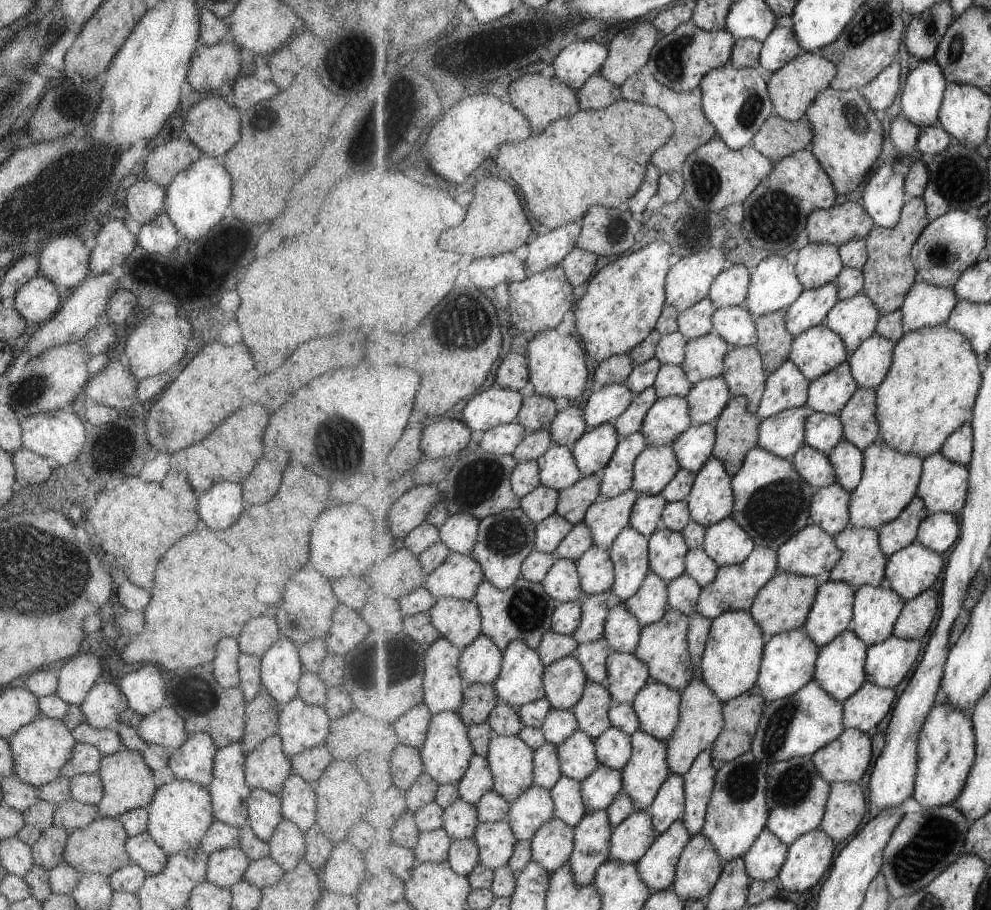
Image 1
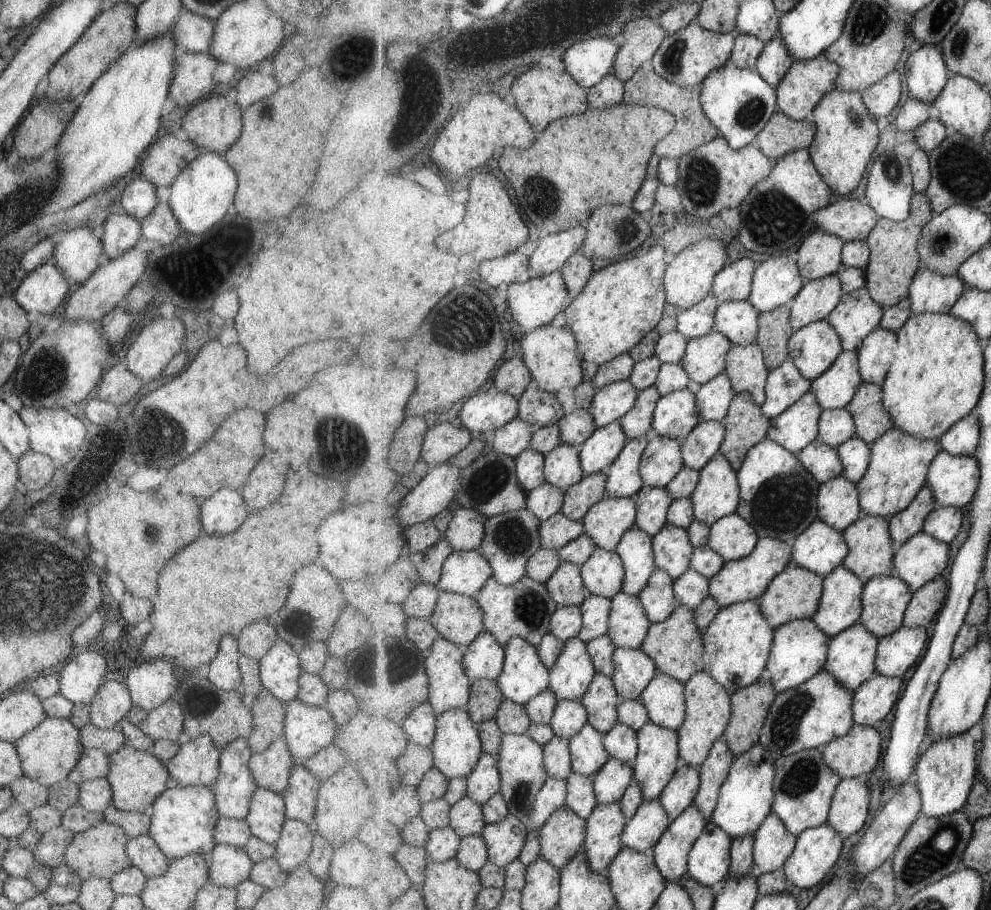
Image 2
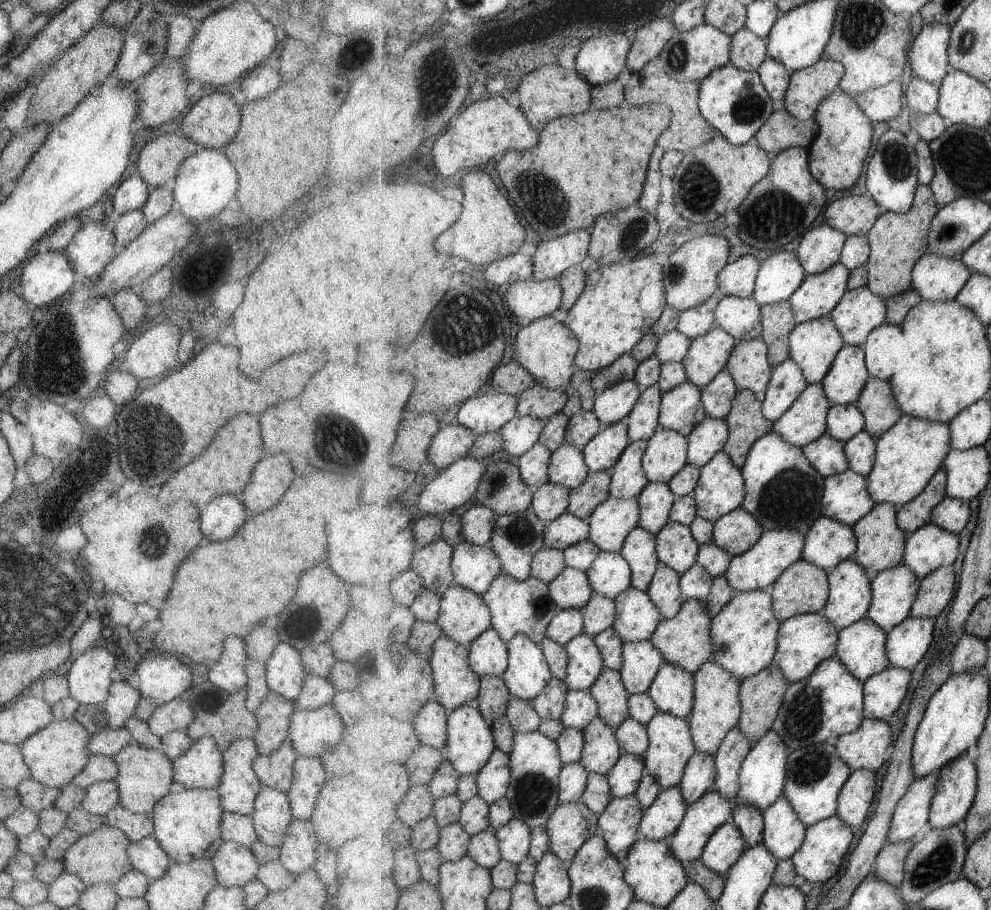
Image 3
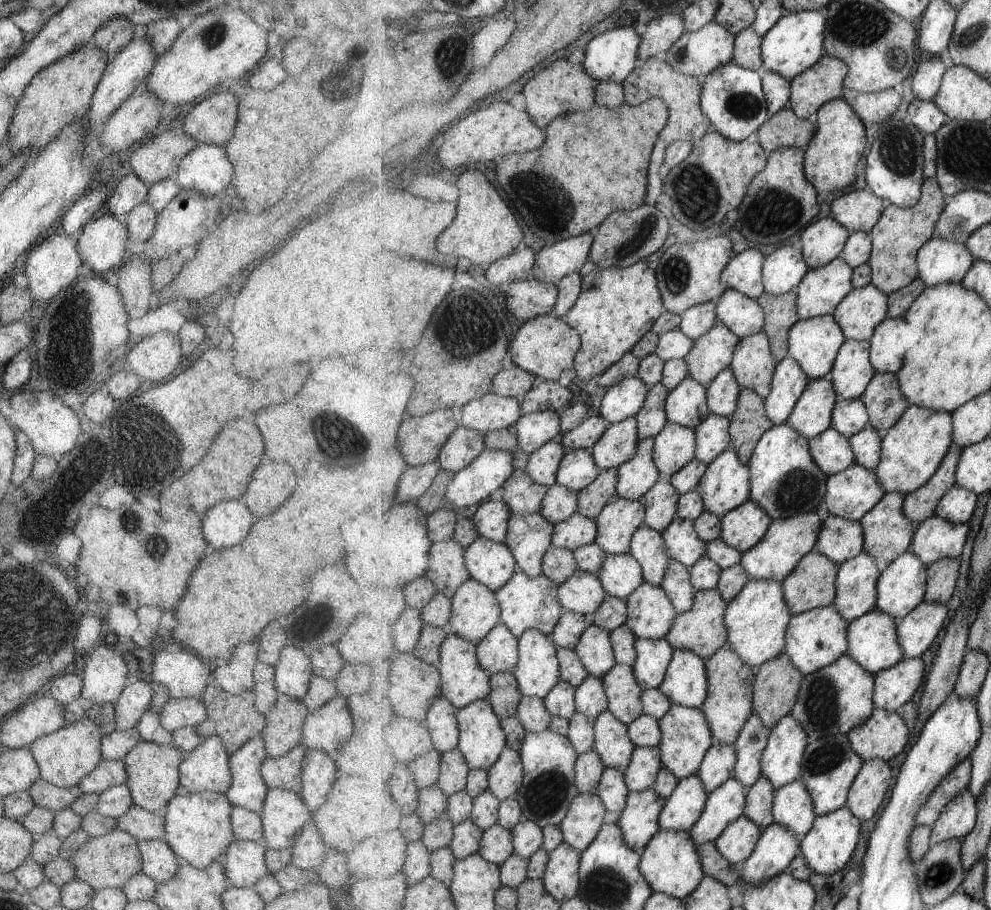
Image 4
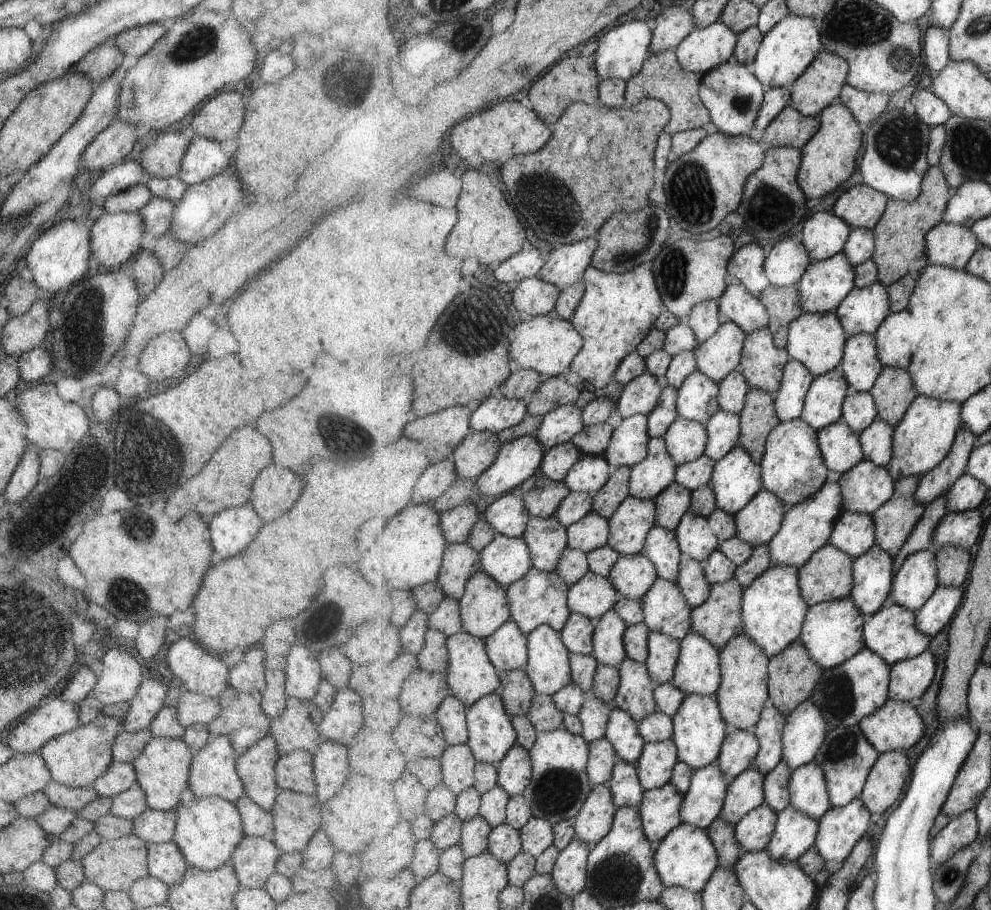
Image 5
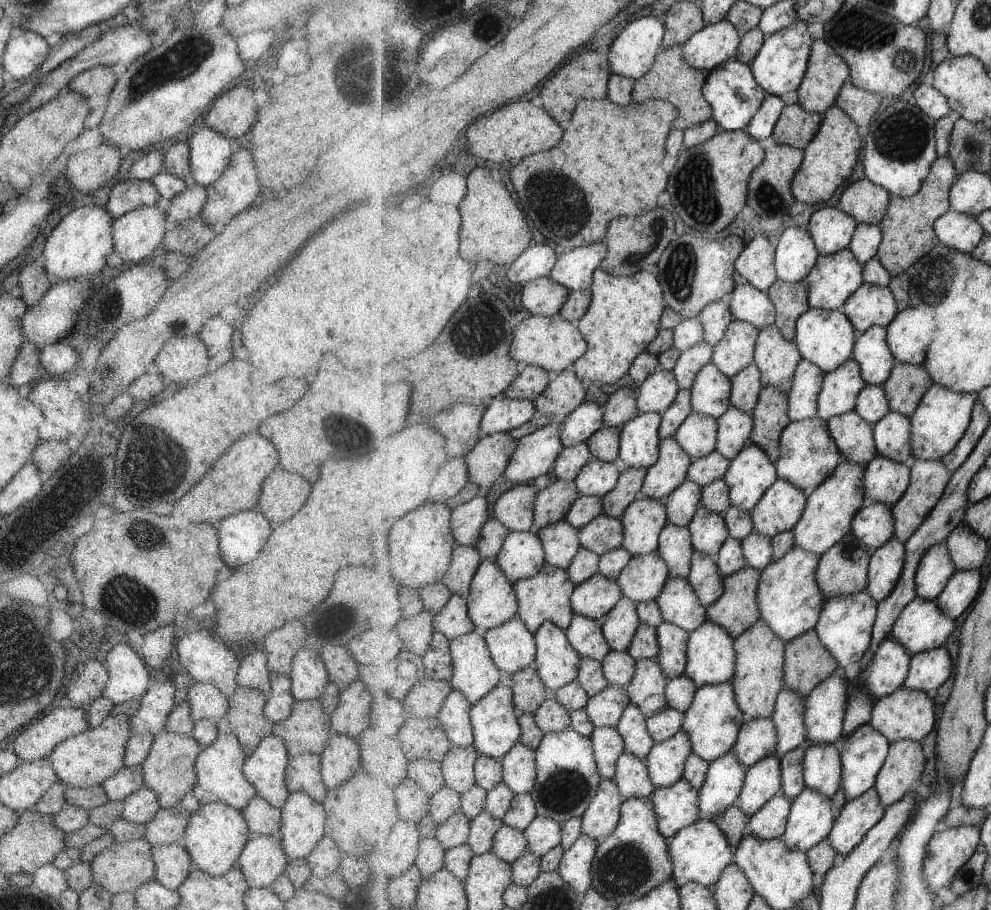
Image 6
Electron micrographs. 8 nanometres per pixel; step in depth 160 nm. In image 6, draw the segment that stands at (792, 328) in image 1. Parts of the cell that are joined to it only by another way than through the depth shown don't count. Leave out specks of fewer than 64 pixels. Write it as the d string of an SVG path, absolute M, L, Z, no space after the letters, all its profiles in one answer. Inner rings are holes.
M850 248L832 255L821 255L820 260L804 280L808 283L810 306L818 309L839 311L853 293L865 284L864 264Z

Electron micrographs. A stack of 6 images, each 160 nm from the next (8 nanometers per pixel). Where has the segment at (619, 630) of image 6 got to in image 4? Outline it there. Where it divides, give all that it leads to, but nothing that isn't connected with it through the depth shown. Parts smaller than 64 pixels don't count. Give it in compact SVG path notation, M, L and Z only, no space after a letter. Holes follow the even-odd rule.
M589 623L575 651L582 658L590 675L596 677L604 677L618 663L611 631L599 625Z

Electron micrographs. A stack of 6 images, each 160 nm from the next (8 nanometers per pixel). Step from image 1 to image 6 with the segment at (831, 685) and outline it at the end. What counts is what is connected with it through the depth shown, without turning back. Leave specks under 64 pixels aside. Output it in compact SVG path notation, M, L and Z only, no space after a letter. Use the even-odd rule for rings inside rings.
M917 597L910 602L894 624L892 635L911 652L917 653L945 647L949 636L959 628L957 617L946 613L939 599Z

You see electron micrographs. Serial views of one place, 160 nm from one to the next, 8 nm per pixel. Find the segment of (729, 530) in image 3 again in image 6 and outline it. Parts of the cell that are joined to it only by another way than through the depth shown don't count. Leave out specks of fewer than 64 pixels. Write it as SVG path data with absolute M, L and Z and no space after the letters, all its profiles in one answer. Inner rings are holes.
M779 477L753 508L755 531L776 537L791 530L801 520L808 504L808 494L789 479Z

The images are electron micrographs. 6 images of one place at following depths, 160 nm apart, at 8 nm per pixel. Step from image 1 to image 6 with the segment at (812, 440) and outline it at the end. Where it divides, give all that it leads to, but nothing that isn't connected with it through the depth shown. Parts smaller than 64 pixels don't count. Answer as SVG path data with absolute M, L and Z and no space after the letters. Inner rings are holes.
M869 383L859 393L855 411L873 425L885 418L892 408L884 385Z

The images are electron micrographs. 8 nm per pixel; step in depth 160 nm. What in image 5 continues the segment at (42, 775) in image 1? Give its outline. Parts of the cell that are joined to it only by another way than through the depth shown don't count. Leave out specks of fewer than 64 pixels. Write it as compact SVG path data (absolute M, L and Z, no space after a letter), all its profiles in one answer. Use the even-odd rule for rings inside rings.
M99 714L91 722L48 740L36 753L42 758L53 781L73 788L84 787L101 776L113 761L111 747L121 731L120 721Z

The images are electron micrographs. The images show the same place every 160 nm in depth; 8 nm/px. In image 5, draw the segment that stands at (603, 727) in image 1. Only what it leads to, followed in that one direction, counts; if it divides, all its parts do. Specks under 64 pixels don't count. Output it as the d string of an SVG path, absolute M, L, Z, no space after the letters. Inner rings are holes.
M627 657L619 666L621 684L614 703L629 711L638 723L658 711L656 688L660 685L649 672L647 663Z

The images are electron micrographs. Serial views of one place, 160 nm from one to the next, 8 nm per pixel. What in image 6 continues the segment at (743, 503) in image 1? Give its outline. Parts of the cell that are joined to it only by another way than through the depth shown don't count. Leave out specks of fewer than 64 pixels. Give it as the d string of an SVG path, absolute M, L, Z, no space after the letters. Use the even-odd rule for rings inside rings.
M815 417L809 420L793 421L785 428L780 440L780 459L776 465L781 478L789 479L811 496L813 491L817 490L817 487L847 460L848 458L841 454L830 433L828 421Z

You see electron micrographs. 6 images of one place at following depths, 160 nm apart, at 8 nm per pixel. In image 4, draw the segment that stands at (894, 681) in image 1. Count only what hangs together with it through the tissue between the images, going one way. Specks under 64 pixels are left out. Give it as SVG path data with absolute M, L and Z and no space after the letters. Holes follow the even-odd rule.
M924 600L911 614L900 620L898 638L906 658L923 656L933 646L947 622L947 614L948 603Z

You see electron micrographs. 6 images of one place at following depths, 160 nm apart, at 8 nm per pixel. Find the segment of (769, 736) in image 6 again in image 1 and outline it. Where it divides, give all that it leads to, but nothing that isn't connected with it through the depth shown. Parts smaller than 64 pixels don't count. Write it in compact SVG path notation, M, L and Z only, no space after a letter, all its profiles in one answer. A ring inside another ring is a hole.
M671 773L649 811L657 832L663 834L676 821L682 820L686 807L686 780L684 775Z

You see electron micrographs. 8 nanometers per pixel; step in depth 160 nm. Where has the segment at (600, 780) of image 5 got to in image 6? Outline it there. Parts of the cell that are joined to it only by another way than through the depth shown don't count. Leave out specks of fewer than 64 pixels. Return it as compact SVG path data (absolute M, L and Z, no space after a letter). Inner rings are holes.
M596 727L590 737L602 778L613 779L617 770L617 759L627 752L623 735L617 727Z

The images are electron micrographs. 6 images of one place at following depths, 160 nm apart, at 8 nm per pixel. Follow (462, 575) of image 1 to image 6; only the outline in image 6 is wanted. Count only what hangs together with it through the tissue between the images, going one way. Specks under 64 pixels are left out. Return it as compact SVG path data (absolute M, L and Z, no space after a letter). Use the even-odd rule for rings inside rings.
M511 531L495 559L512 582L537 576L547 564L546 550L537 531Z

